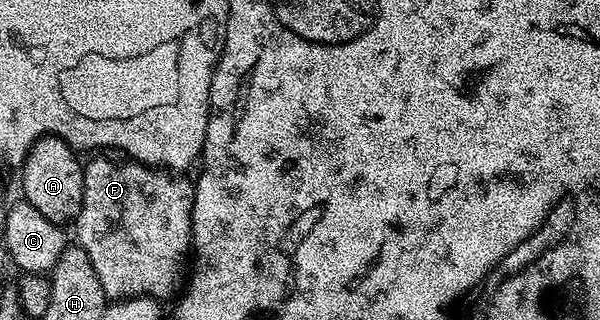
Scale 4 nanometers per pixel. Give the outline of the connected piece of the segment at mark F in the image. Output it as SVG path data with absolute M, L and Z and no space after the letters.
M97 155L94 161L86 160L83 168L85 170L85 186L83 187L83 203L81 210L75 222L77 228L76 244L80 245L83 251L91 259L91 267L95 267L95 275L99 275L99 283L103 287L106 298L124 299L127 297L156 297L166 299L173 292L176 294L183 285L183 273L181 277L181 268L186 268L187 258L191 253L191 242L193 239L193 187L194 182L188 181L185 175L178 175L173 171L162 171L156 167L140 164L132 159L122 160L122 165L117 161L108 161L108 156Z

